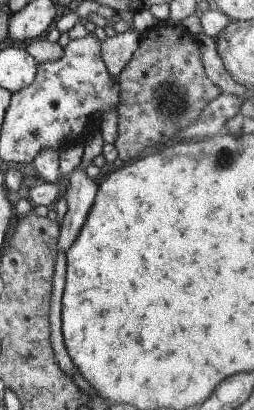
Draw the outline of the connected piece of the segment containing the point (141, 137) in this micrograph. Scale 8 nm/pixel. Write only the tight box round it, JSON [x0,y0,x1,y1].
[113,22,222,161]

